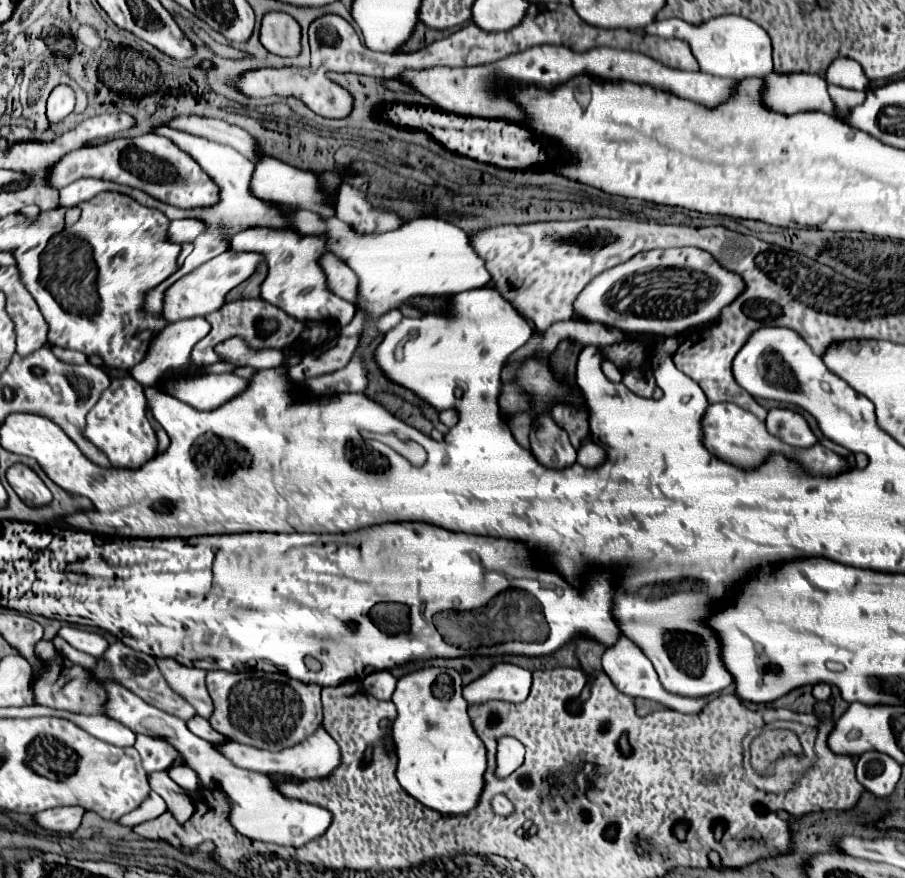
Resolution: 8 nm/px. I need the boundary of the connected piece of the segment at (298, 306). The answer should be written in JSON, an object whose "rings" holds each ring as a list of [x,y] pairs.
{"rings":[[[254,226],[248,230],[242,230],[236,234],[230,242],[230,248],[234,252],[260,252],[266,258],[268,264],[268,276],[262,284],[262,298],[278,308],[282,308],[286,314],[290,314],[296,320],[302,322],[332,322],[340,328],[352,322],[356,308],[354,304],[338,298],[334,292],[326,286],[326,274],[320,266],[320,258],[328,254],[326,248],[326,236],[302,236],[296,234],[296,230],[272,230],[266,226]]]}

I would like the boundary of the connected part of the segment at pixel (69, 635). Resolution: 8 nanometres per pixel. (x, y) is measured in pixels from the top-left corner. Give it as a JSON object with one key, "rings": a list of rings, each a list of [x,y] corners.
{"rings":[[[62,626],[60,632],[58,632],[58,636],[64,638],[76,650],[88,652],[94,658],[100,658],[104,654],[104,650],[108,648],[108,642],[100,634],[86,632],[86,630],[80,630],[80,628],[72,628],[72,626]]]}

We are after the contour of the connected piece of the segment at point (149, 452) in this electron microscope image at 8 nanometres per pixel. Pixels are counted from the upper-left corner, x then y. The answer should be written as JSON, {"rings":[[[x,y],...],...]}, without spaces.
{"rings":[[[132,376],[112,380],[96,406],[86,416],[84,438],[102,450],[114,468],[140,468],[158,454],[158,438],[146,418],[146,396],[142,384]]]}

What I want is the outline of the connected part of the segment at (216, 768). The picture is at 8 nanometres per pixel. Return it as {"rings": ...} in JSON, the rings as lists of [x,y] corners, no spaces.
{"rings":[[[106,682],[106,690],[108,690],[106,714],[110,718],[118,720],[126,728],[130,728],[134,734],[148,734],[152,738],[164,738],[168,744],[172,744],[172,746],[176,746],[176,750],[180,750],[182,762],[196,772],[202,792],[218,788],[226,794],[226,798],[230,802],[228,822],[232,824],[232,828],[238,834],[242,834],[250,840],[300,848],[300,846],[320,838],[328,830],[332,816],[326,808],[320,808],[316,804],[308,804],[308,802],[294,800],[294,798],[280,794],[278,784],[270,776],[234,766],[214,746],[204,742],[202,738],[194,736],[186,728],[184,720],[170,716],[170,714],[146,704],[142,698],[138,698],[130,690],[122,688],[120,684],[116,686],[114,682]]]}

